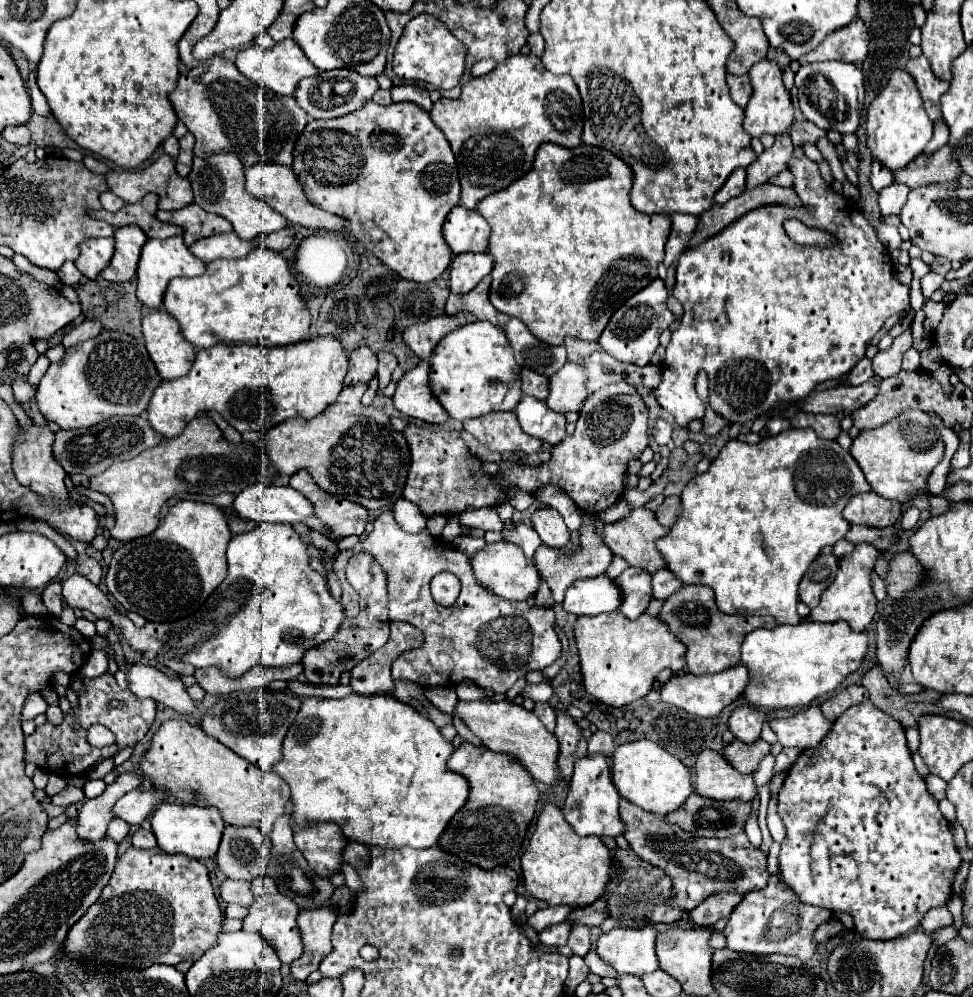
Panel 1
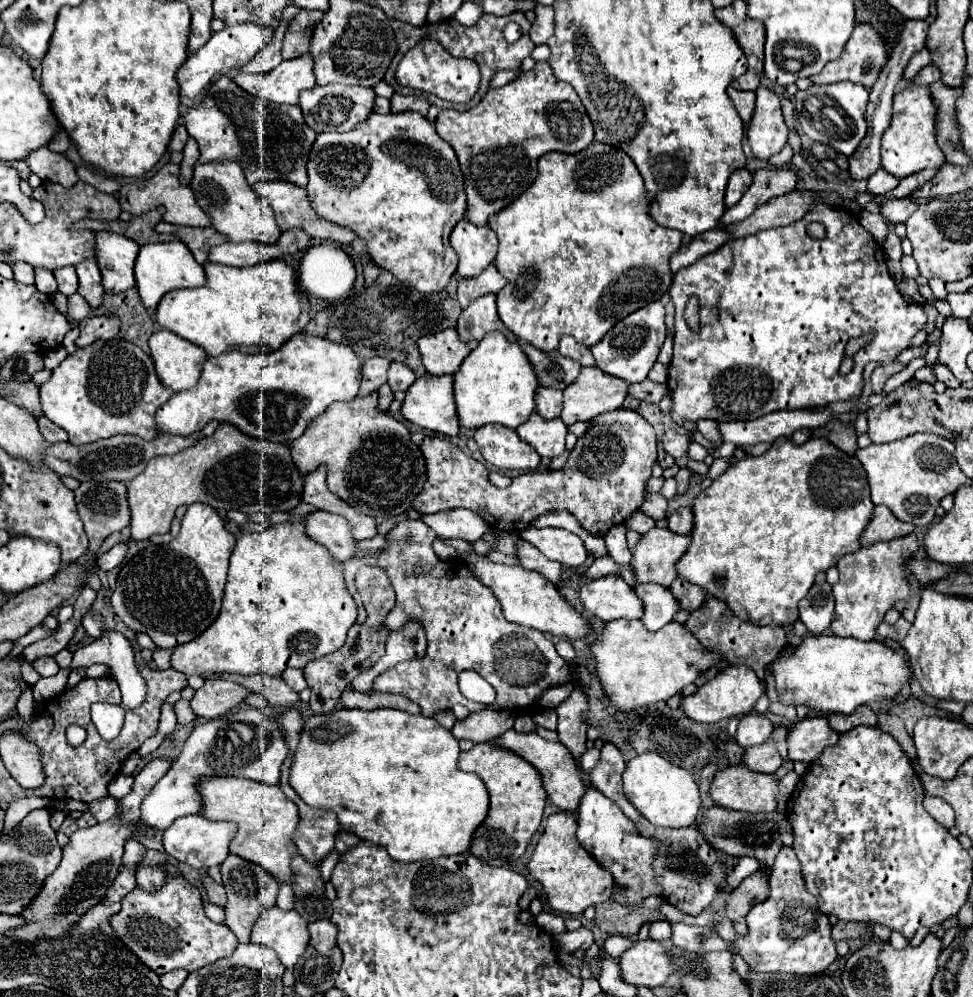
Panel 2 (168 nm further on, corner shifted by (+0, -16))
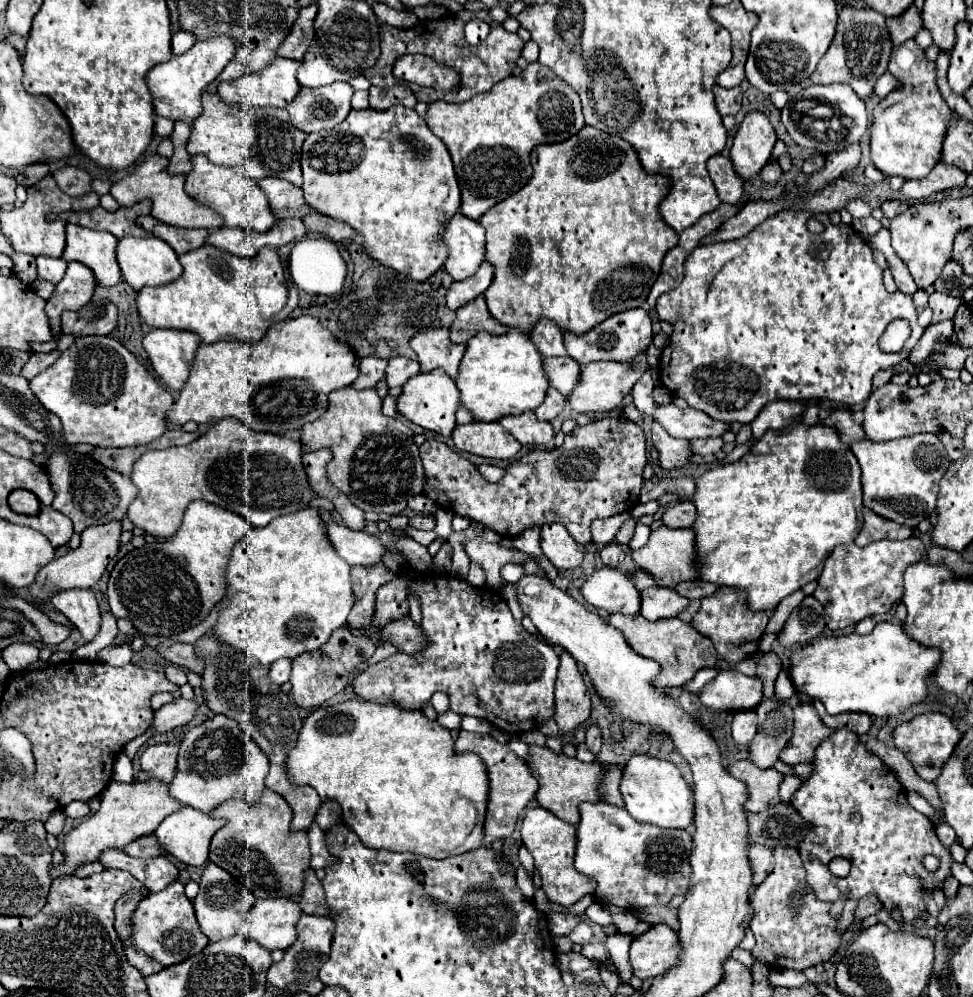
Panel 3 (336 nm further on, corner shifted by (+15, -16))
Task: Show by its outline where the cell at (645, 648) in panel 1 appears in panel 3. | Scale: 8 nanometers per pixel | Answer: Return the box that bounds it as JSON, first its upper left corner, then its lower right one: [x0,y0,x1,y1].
[608,614,718,690]

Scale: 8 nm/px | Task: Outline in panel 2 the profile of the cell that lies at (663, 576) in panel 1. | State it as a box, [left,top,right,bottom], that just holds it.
[671,578,707,612]

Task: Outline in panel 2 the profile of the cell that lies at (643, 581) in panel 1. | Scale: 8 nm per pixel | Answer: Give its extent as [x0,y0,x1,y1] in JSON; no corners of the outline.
[635,584,681,632]

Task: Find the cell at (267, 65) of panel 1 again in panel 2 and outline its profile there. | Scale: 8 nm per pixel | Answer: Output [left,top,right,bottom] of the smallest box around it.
[233,54,315,104]

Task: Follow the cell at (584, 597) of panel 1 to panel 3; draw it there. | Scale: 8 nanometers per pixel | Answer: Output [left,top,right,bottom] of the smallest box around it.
[580,568,640,614]

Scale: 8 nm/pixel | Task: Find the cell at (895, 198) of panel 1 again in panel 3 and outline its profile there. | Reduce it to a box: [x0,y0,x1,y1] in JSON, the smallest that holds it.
[880,200,906,218]

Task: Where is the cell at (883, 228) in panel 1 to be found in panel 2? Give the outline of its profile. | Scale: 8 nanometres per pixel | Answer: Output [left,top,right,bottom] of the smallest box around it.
[901,256,919,278]

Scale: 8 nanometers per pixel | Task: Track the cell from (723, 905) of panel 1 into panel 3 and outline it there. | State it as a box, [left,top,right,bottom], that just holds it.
[750,844,774,886]

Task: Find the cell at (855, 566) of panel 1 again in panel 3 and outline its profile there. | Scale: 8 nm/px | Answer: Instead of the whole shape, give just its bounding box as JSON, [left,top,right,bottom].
[812,536,924,630]

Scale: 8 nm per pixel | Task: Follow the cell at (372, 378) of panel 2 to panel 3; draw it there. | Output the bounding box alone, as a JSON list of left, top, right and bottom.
[350,356,386,390]

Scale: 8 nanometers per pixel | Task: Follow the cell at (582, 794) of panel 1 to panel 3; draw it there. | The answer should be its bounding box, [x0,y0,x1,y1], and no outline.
[576,804,692,910]

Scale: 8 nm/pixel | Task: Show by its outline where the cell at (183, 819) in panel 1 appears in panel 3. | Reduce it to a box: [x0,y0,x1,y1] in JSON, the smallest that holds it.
[154,806,226,866]

